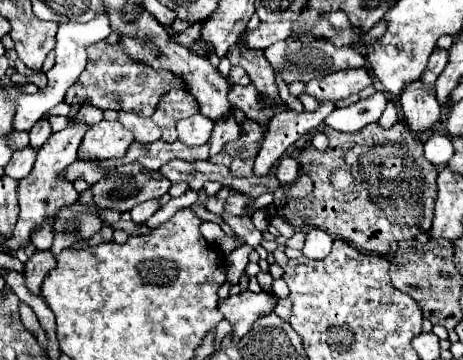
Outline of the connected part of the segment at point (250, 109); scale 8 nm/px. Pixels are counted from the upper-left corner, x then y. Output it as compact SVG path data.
M240 84L230 86L228 102L232 104L232 108L242 110L248 118L256 120L264 128L274 114L282 112L282 108L264 108L260 96L256 94L256 90L252 90L252 86L240 86Z

